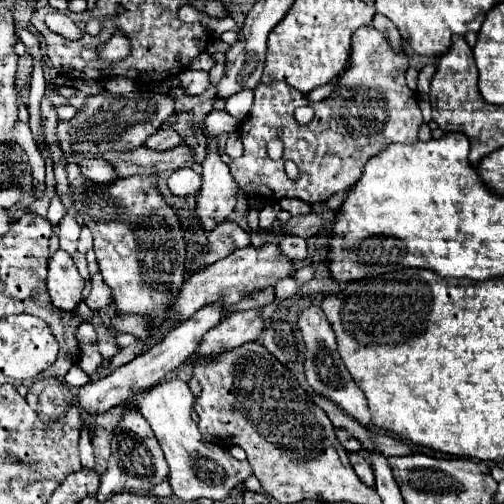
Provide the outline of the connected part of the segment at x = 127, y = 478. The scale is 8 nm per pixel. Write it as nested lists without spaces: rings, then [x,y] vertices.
[[[124,408],[114,428],[112,452],[114,456],[118,456],[118,460],[108,460],[108,470],[100,478],[100,490],[98,490],[100,502],[108,500],[112,494],[120,490],[134,490],[134,492],[146,494],[154,484],[162,482],[168,476],[168,464],[164,460],[160,444],[154,438],[152,428],[136,408]]]

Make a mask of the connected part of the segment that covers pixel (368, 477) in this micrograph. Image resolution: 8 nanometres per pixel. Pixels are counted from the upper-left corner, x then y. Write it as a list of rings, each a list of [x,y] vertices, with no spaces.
[[[352,452],[352,454],[350,454],[350,464],[352,464],[356,476],[358,476],[366,486],[374,486],[374,468],[370,466],[370,462],[368,462],[362,454]]]

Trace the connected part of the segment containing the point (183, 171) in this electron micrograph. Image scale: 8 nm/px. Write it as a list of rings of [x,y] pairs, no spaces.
[[[180,168],[168,178],[168,188],[176,196],[194,196],[202,188],[202,176],[196,174],[192,168]]]

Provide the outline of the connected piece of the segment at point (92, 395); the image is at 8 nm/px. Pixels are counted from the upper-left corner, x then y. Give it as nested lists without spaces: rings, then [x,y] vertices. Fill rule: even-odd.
[[[212,302],[210,306],[202,306],[202,310],[198,310],[186,322],[178,324],[166,336],[166,340],[162,340],[158,346],[150,348],[146,354],[134,358],[132,362],[120,366],[112,376],[102,378],[102,380],[96,380],[96,382],[88,382],[86,386],[82,386],[80,392],[78,392],[78,402],[82,404],[82,408],[86,408],[92,414],[94,412],[104,412],[104,410],[110,410],[116,404],[126,404],[132,398],[130,396],[132,392],[146,390],[146,388],[158,384],[170,370],[174,370],[176,366],[184,364],[194,354],[194,350],[198,350],[198,342],[202,342],[204,334],[222,320],[222,310],[224,310],[222,308],[222,302]]]

